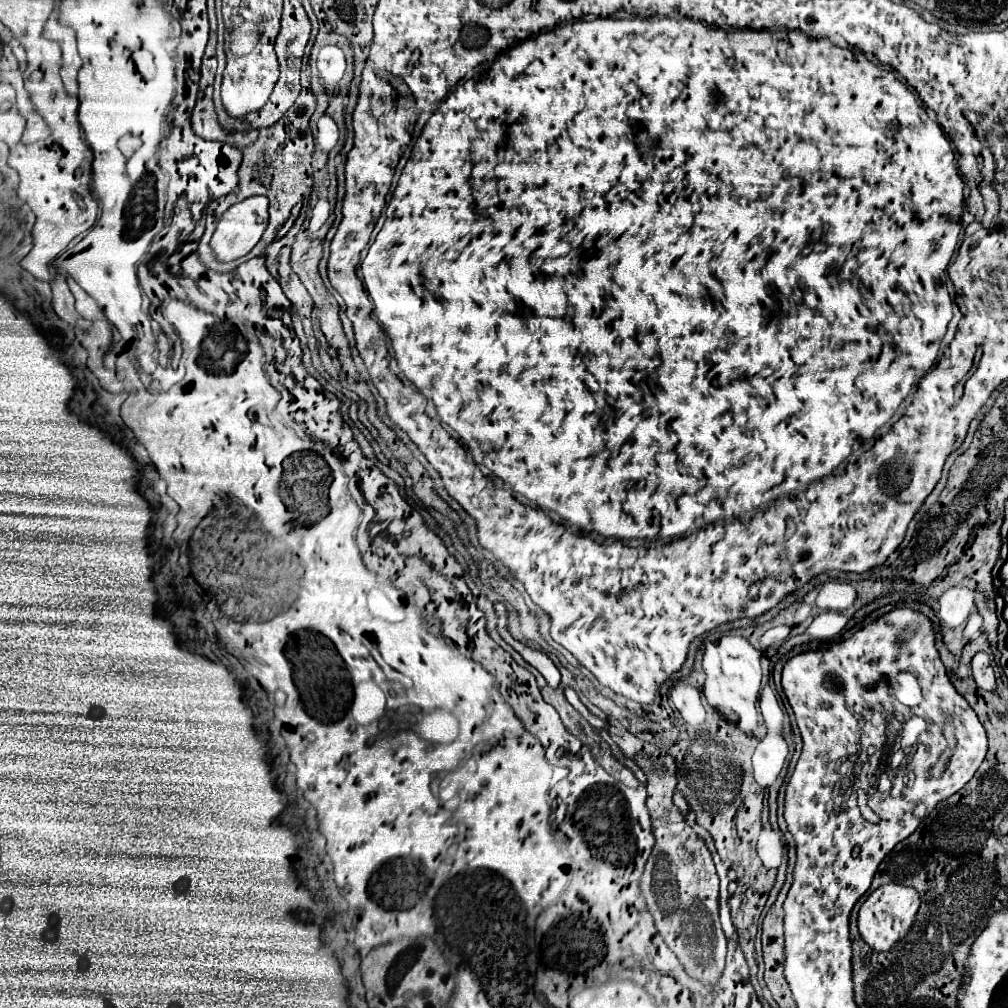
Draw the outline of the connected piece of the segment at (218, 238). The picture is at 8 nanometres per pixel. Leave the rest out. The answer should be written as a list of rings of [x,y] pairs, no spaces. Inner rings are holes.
[[[248,197],[232,205],[220,219],[210,247],[220,263],[236,261],[248,255],[268,227],[268,199]]]

